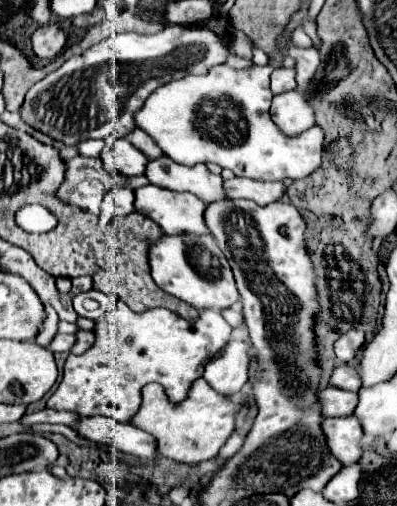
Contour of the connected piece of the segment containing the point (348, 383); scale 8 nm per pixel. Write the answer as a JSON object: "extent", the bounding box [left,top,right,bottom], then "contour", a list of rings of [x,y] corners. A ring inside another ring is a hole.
{"extent":[331,363,361,391],"contour":[[[347,363],[337,365],[333,375],[331,375],[331,385],[339,387],[339,389],[347,389],[347,391],[359,391],[361,389],[359,371],[353,365],[347,365]]]}

